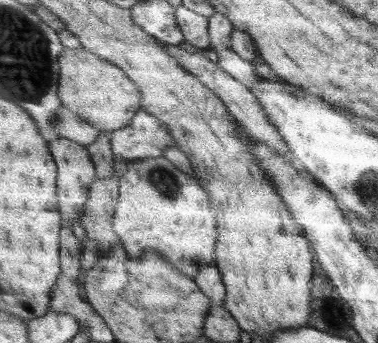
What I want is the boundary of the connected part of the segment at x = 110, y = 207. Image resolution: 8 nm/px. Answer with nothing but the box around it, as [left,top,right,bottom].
[81,176,121,258]

